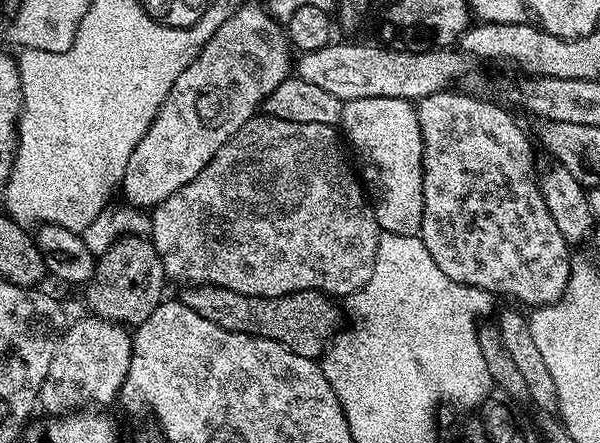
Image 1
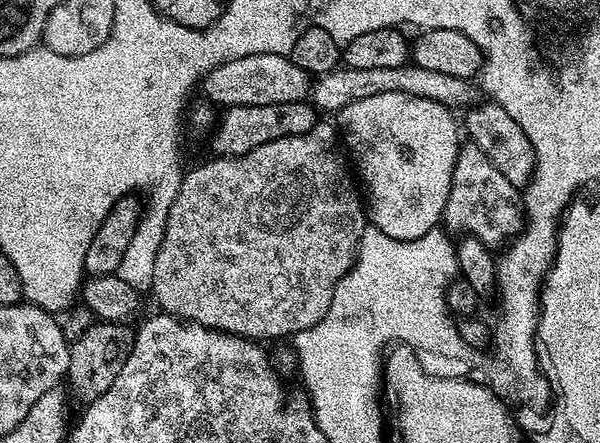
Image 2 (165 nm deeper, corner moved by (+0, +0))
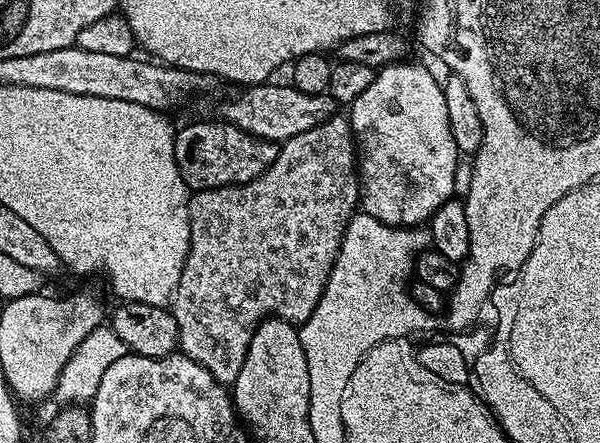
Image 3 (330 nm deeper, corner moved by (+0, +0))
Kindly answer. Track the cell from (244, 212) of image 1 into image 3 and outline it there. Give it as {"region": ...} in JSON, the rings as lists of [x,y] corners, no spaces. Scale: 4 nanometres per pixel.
{"region":[[[343,115],[331,116],[326,122],[298,134],[294,138],[283,141],[280,144],[278,158],[258,178],[254,178],[245,184],[231,184],[225,188],[211,188],[201,192],[192,192],[188,201],[188,221],[190,222],[190,250],[182,270],[182,278],[176,287],[170,301],[170,311],[178,322],[178,334],[180,335],[179,351],[189,356],[191,360],[197,360],[219,384],[231,386],[238,378],[238,370],[242,370],[242,362],[246,358],[246,350],[250,346],[250,338],[254,338],[254,330],[263,320],[275,318],[288,320],[297,326],[306,323],[310,314],[314,314],[314,306],[324,293],[324,287],[330,278],[332,264],[339,254],[343,235],[346,234],[347,224],[353,213],[357,211],[362,200],[362,185],[358,175],[358,148],[354,143],[354,133],[351,123],[342,118]]]}

